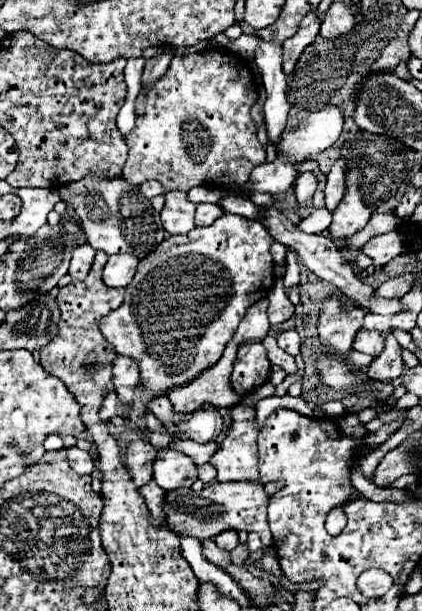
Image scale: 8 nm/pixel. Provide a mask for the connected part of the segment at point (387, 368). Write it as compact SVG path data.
M389 333L385 337L385 349L381 351L381 355L369 365L369 373L371 381L383 383L387 379L397 379L405 373L405 363L401 359L401 345L397 343L397 339Z

